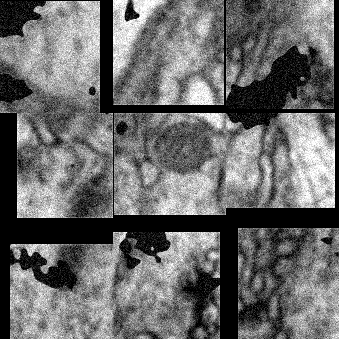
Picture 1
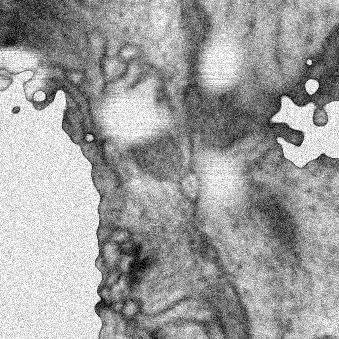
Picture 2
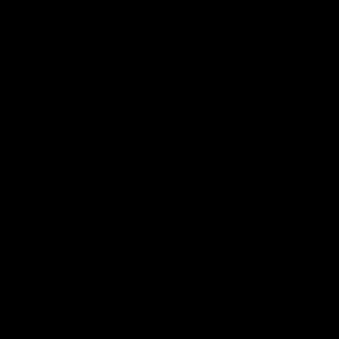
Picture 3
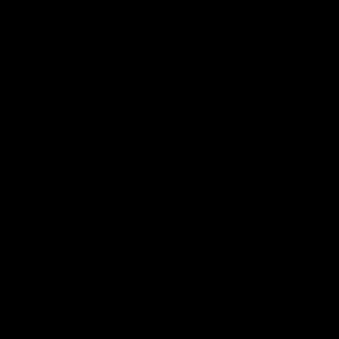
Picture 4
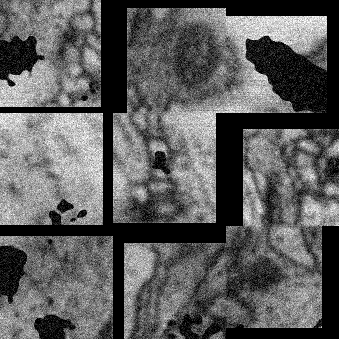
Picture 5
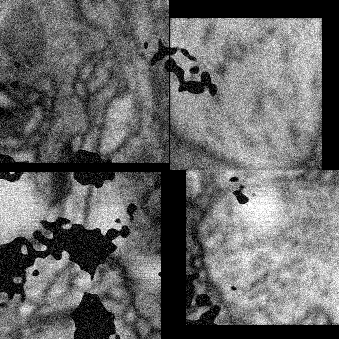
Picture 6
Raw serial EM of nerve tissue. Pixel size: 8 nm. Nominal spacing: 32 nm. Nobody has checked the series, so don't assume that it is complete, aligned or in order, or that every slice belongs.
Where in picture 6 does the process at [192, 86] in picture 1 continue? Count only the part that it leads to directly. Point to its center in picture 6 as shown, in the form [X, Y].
[120, 118]

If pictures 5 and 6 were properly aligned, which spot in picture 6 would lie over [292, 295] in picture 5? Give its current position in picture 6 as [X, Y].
[117, 190]

